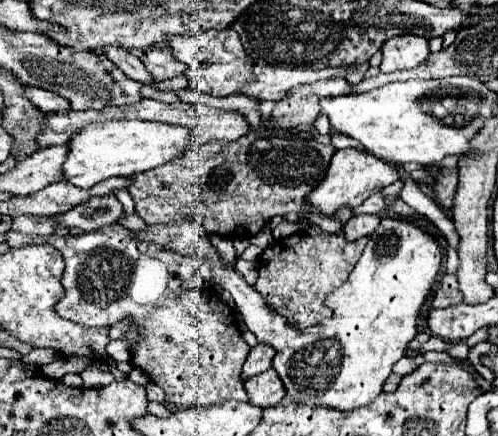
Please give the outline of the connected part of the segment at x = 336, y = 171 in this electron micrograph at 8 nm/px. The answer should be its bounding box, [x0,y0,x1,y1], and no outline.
[307,149,399,217]

